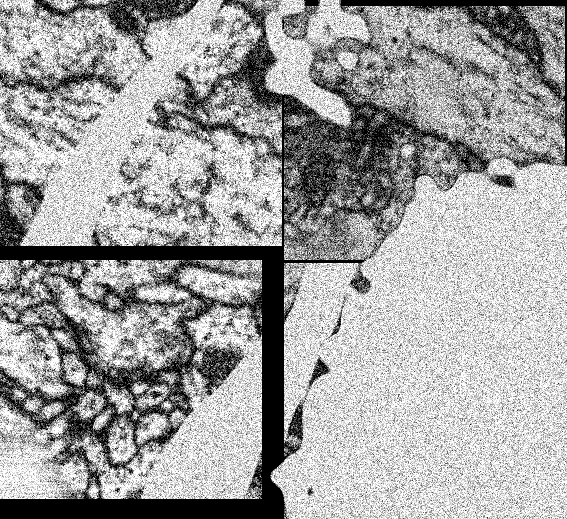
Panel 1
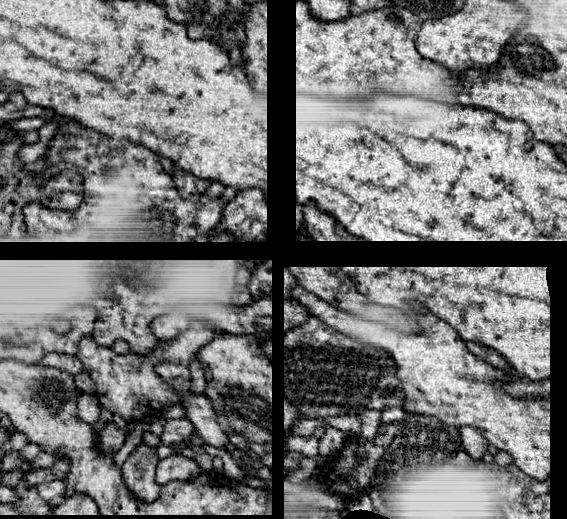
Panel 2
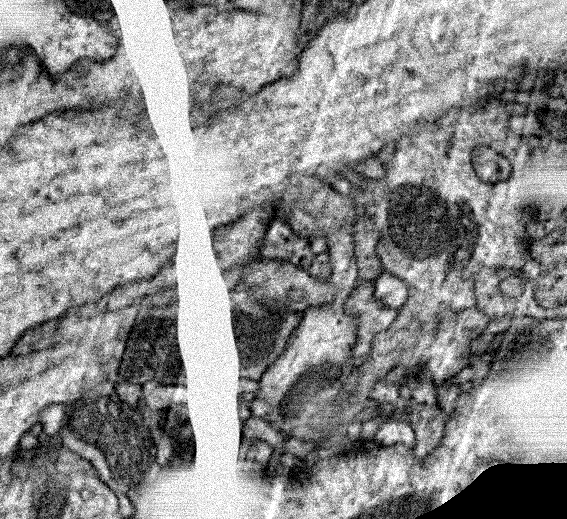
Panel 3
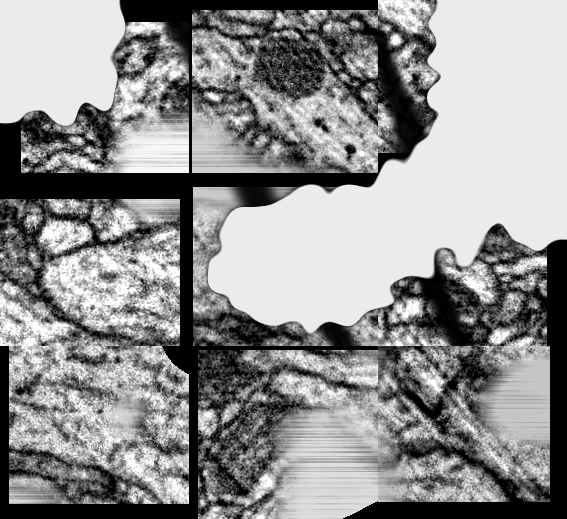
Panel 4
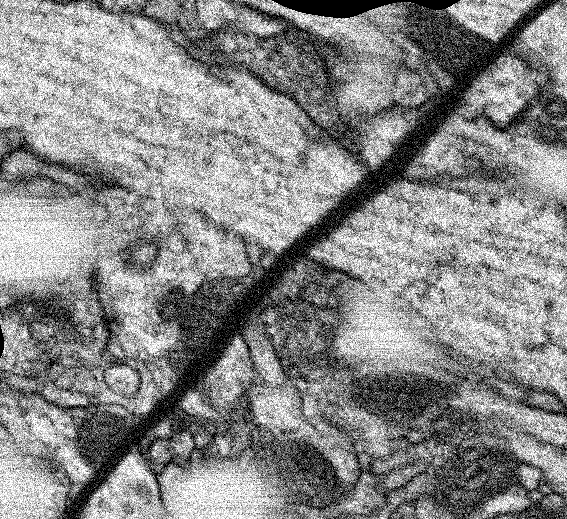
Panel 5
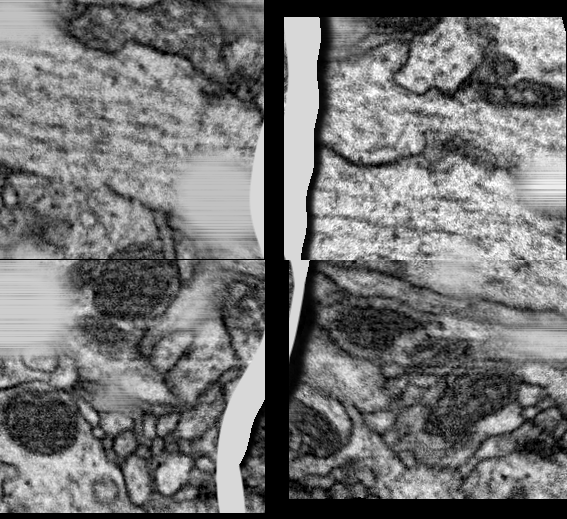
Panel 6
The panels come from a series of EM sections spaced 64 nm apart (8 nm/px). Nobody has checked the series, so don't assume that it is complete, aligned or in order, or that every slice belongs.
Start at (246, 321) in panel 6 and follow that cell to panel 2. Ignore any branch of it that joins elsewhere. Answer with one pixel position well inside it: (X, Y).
(242, 296)

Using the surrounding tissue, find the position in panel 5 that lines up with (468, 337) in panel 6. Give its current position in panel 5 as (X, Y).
(477, 411)

